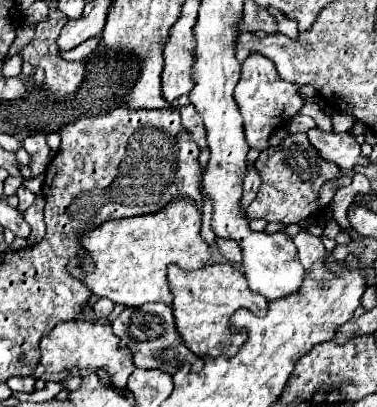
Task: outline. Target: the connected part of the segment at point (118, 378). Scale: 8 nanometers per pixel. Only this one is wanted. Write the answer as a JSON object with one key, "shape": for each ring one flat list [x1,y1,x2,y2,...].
{"shape":[[75,319,75,321,61,321,59,325,55,325,55,329,43,337,41,345,41,365,45,365,47,373,61,373,61,371,71,371,73,367,77,369,105,369,113,381,115,387,125,387,127,377,133,373,133,361,131,361,131,353,129,349,121,349,119,347,119,339,113,335,111,325,105,321,85,321,85,319]]}

